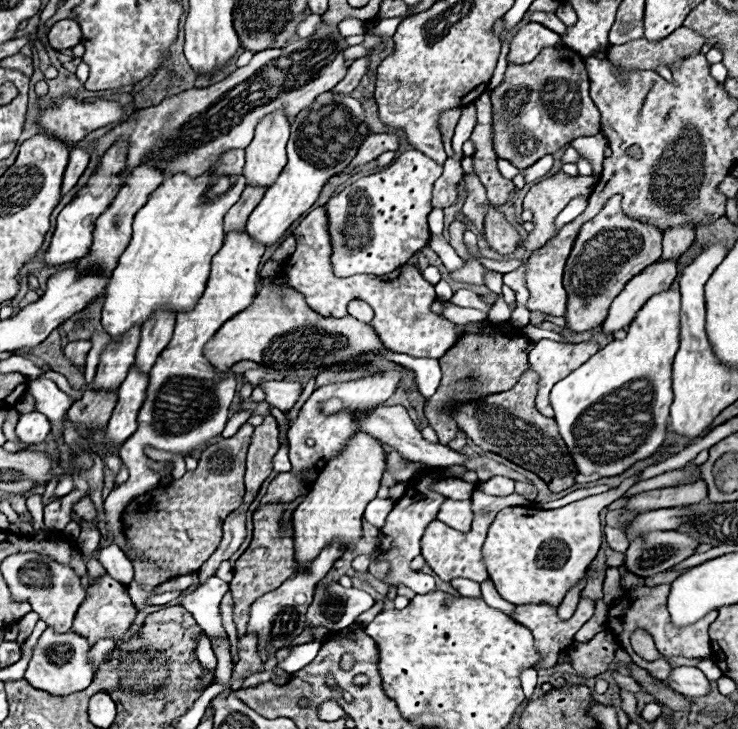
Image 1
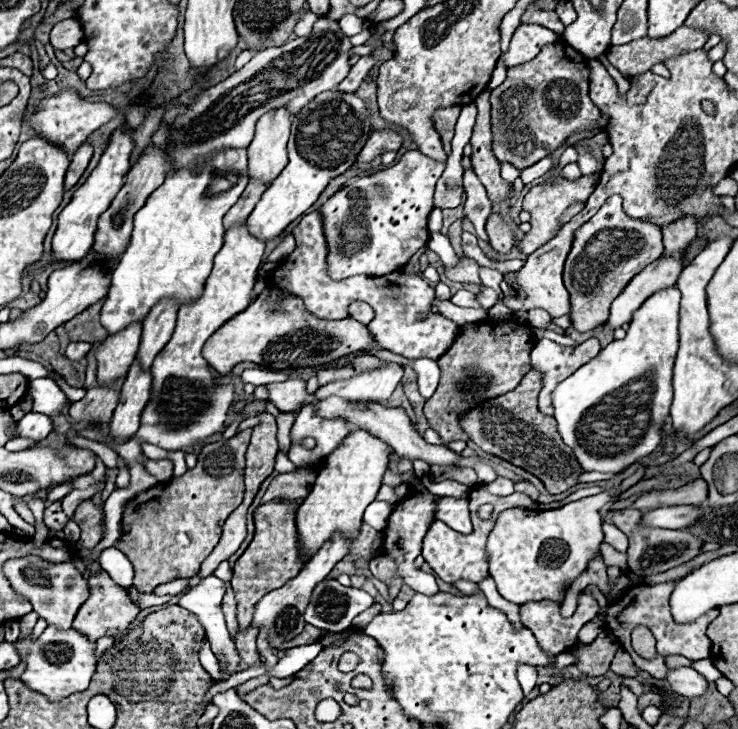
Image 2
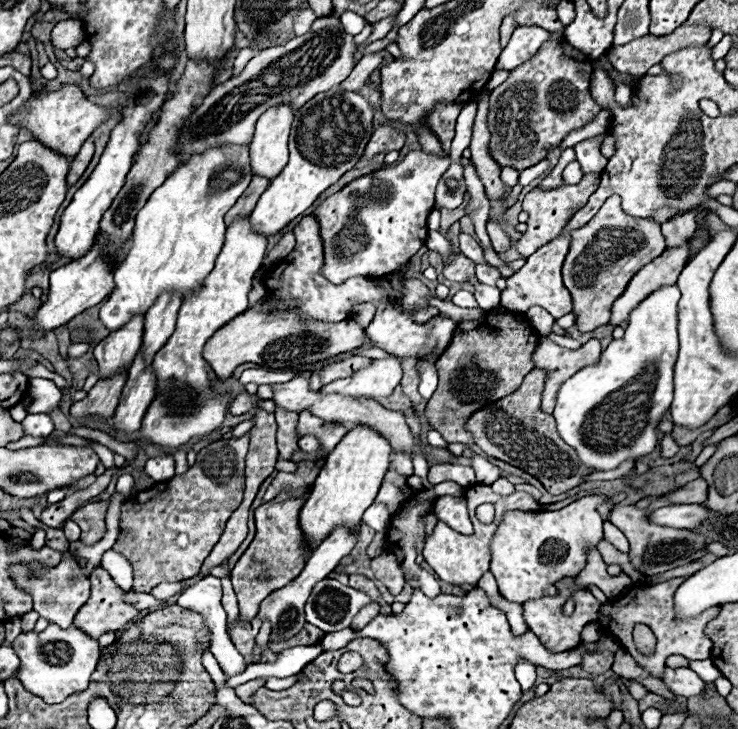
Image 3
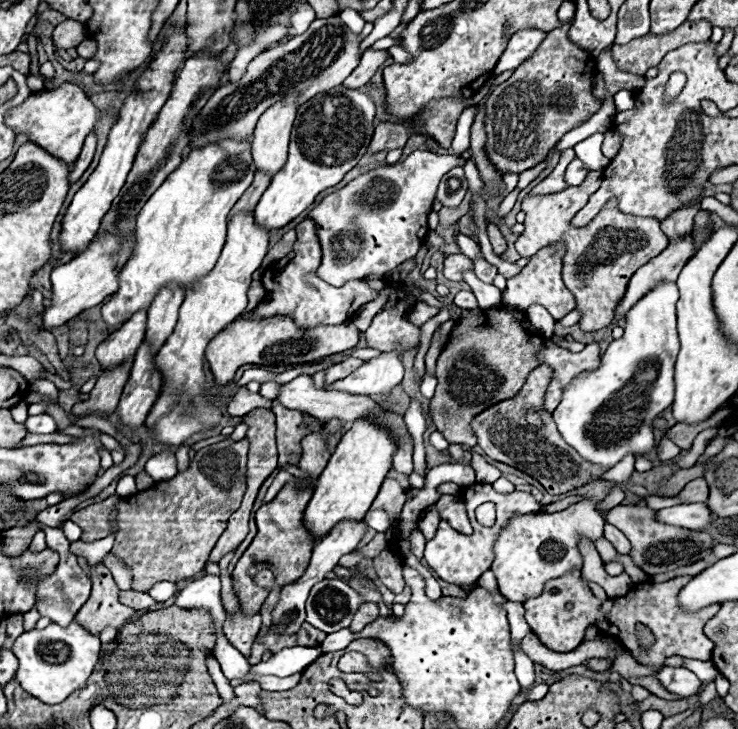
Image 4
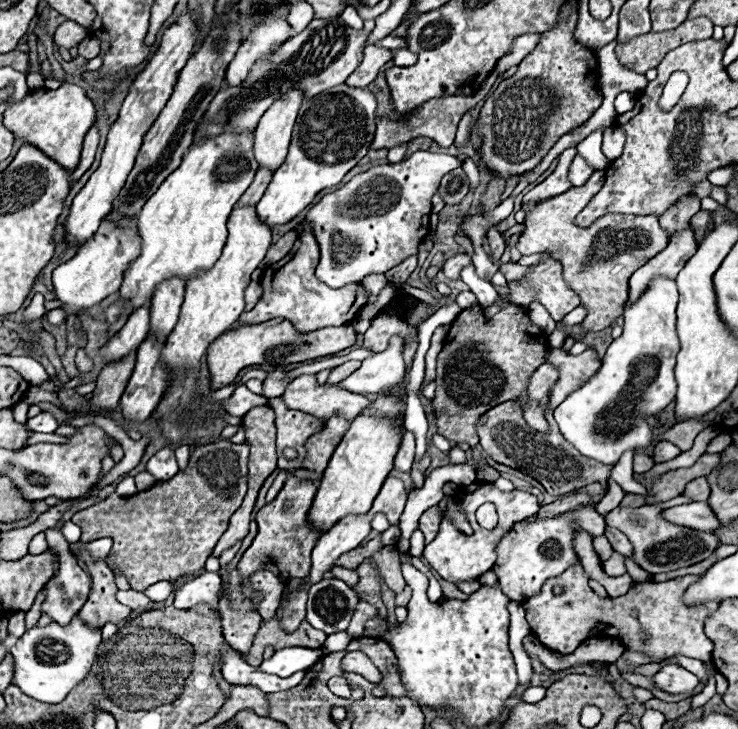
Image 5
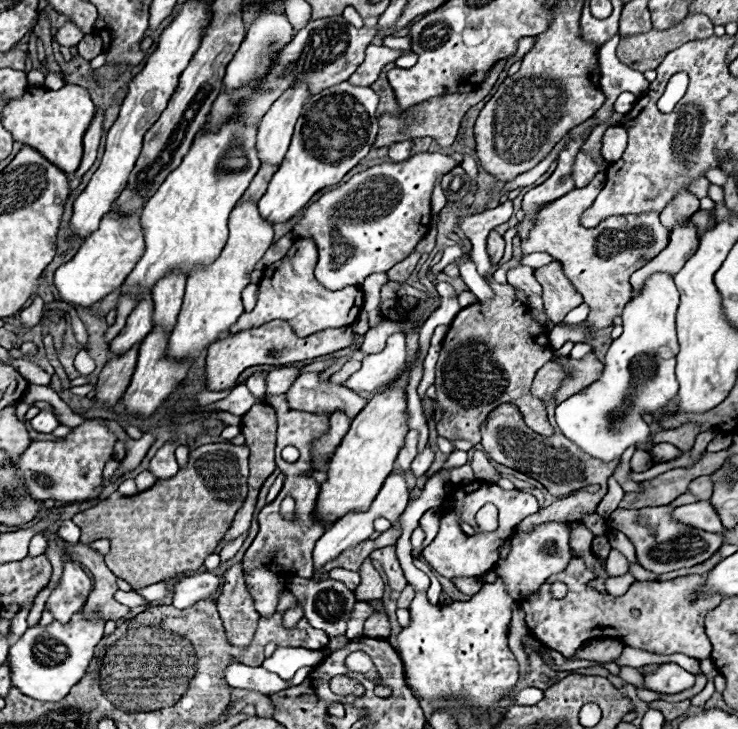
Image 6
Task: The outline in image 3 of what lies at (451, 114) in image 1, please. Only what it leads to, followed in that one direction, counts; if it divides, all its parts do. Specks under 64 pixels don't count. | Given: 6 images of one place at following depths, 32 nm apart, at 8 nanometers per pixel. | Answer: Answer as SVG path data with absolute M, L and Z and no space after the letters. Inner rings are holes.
M452 104L452 106L436 106L434 114L428 118L430 128L438 134L442 148L448 152L450 150L450 142L454 138L454 126L456 126L456 118L460 114L464 104Z

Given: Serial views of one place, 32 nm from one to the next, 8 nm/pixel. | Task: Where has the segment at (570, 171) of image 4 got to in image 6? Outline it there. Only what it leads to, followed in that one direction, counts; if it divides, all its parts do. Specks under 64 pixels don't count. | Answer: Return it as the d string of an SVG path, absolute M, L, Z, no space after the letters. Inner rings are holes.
M578 154L576 156L576 162L574 162L574 184L576 186L586 186L590 180L592 180L592 176L596 174L596 172L600 172L602 168L600 166L596 166L588 156L584 156L584 154Z

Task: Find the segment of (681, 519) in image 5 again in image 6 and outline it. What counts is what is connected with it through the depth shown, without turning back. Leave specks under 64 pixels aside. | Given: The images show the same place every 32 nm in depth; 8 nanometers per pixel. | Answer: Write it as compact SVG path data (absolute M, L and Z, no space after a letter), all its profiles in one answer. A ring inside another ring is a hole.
M706 500L678 506L676 510L670 512L670 516L680 524L686 524L686 526L692 526L698 530L706 530L706 532L722 530L722 522L720 522L718 514L714 512L710 502L706 502Z

